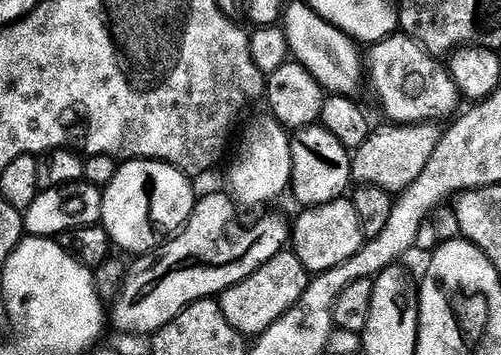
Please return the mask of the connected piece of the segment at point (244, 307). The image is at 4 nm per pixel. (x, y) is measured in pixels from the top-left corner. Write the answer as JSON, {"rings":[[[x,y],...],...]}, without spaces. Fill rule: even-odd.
{"rings":[[[284,248],[277,256],[273,256],[273,260],[257,268],[253,276],[223,291],[218,295],[217,301],[225,312],[225,318],[229,320],[229,324],[233,324],[233,328],[237,328],[237,332],[245,336],[258,336],[264,334],[277,320],[281,320],[281,316],[298,306],[308,281],[309,271],[305,264],[301,264],[294,252]]]}

